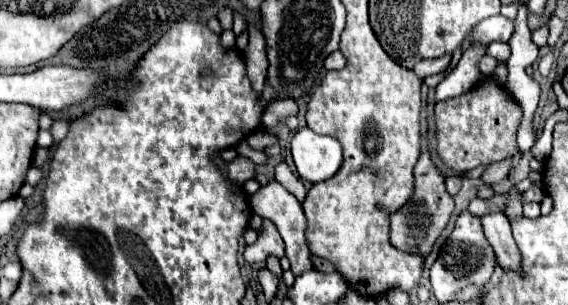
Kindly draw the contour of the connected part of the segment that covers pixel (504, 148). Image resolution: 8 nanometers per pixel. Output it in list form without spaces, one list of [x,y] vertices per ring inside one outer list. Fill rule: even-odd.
[[[484,80],[474,90],[436,104],[438,120],[438,156],[446,166],[468,172],[480,164],[500,162],[518,152],[516,130],[520,126],[522,108],[494,80]]]

